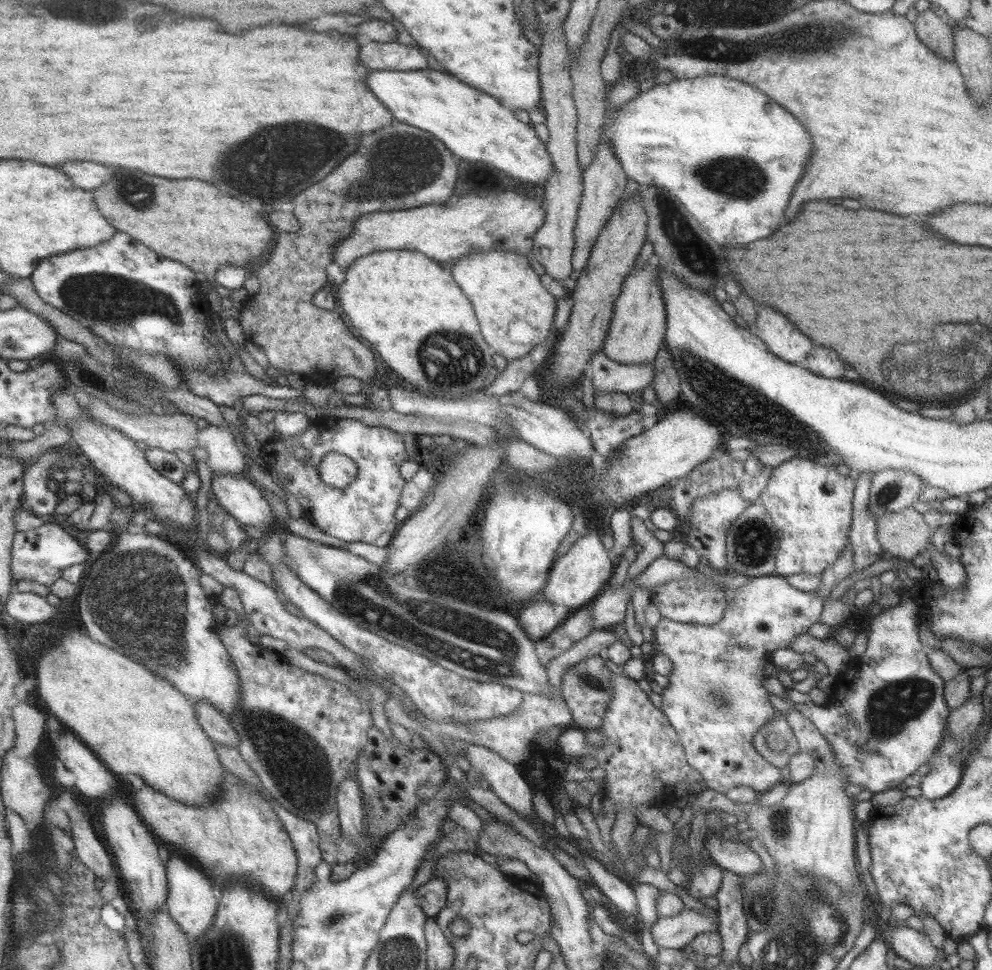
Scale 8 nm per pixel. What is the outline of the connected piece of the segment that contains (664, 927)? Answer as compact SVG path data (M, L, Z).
M684 909L671 917L657 917L650 928L652 939L660 948L683 949L700 932L716 931L718 921L692 909Z

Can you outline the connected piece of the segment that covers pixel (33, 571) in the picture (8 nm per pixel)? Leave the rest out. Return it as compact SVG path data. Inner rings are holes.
M49 522L39 528L18 531L16 534L12 550L12 571L16 581L32 580L50 588L62 577L68 566L83 563L91 563L89 549L59 524Z

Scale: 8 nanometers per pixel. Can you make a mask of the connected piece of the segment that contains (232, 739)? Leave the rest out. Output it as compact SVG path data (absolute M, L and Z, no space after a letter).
M207 700L194 702L197 710L197 717L200 719L201 726L215 742L223 746L233 746L239 748L241 739L235 728L231 727L231 722L215 704L209 704Z

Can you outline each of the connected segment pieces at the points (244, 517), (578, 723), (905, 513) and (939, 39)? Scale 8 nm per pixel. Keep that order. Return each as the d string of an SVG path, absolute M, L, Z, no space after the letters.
M221 474L212 480L213 493L219 504L243 525L253 525L259 530L272 532L277 517L269 500L265 500L260 486L246 476Z
M598 654L588 656L564 668L563 676L561 676L561 696L571 712L573 728L599 730L603 711L611 694L611 674L612 672Z
M912 506L884 513L876 521L876 539L882 550L907 561L926 548L932 533L923 515Z
M933 7L917 14L914 24L916 37L935 56L954 61L954 33L950 23Z

